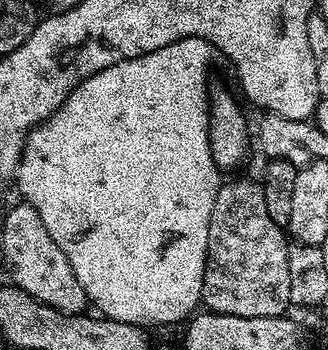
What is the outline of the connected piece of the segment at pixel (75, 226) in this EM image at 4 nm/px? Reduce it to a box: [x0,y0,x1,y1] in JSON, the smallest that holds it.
[18,36,222,326]

